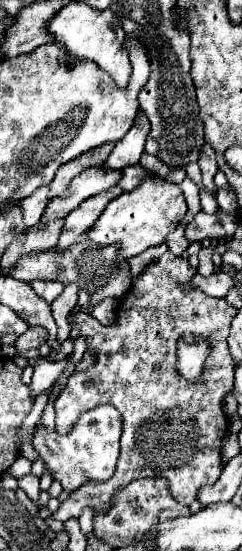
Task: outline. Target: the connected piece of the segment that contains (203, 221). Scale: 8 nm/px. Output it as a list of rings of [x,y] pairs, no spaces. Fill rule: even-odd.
[[[203,211],[187,225],[187,237],[191,241],[205,241],[205,239],[219,239],[225,235],[225,229],[217,221],[215,215],[207,215]]]

